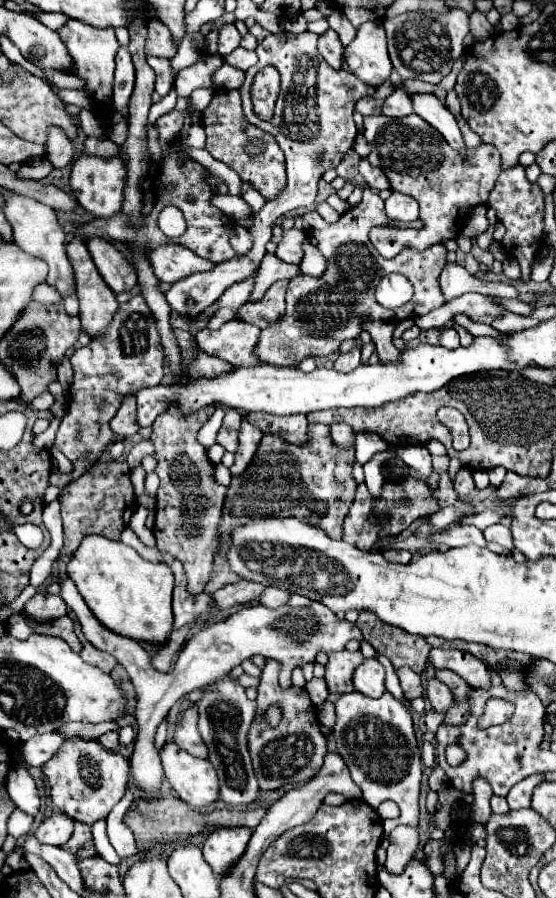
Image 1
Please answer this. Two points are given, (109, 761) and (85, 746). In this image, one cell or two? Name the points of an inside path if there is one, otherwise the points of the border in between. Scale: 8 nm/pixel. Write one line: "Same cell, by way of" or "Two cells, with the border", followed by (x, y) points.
Same cell, by way of (98, 756)

